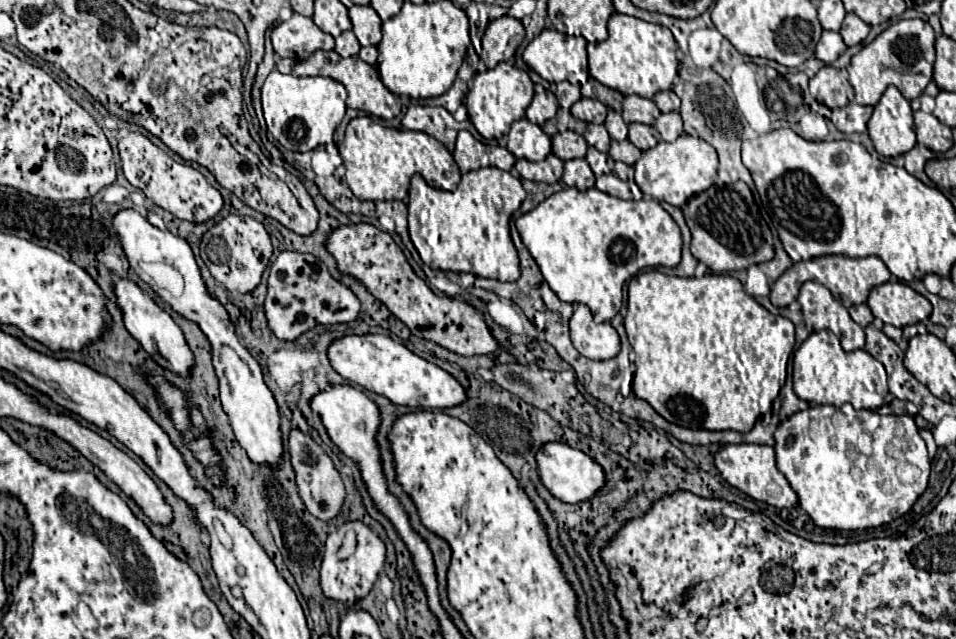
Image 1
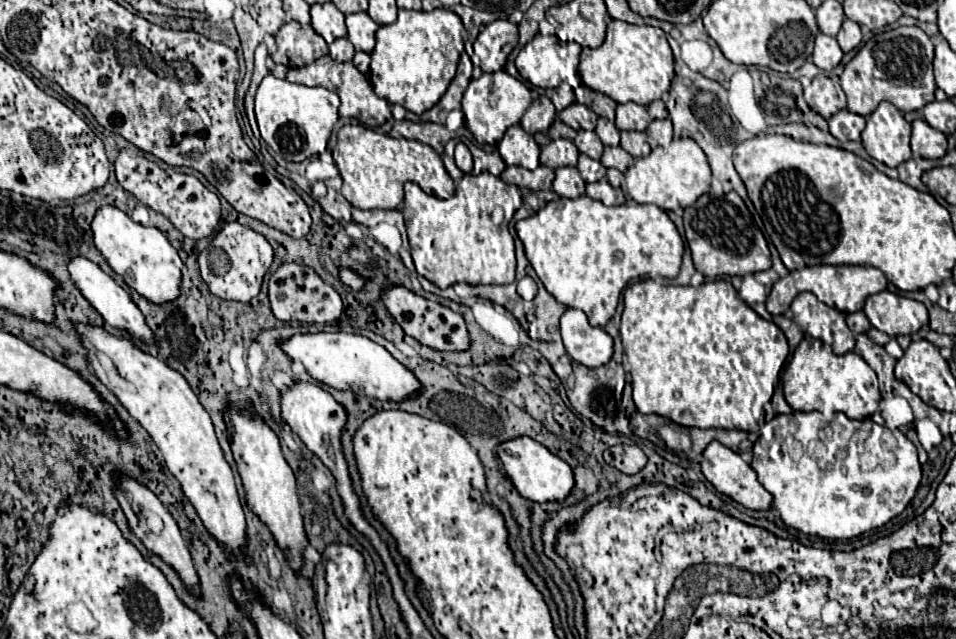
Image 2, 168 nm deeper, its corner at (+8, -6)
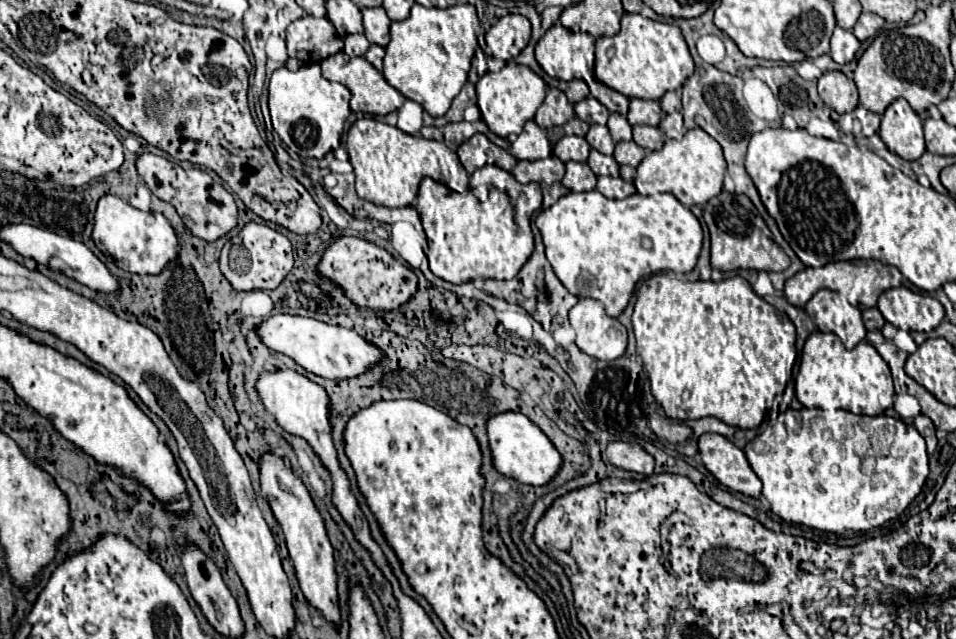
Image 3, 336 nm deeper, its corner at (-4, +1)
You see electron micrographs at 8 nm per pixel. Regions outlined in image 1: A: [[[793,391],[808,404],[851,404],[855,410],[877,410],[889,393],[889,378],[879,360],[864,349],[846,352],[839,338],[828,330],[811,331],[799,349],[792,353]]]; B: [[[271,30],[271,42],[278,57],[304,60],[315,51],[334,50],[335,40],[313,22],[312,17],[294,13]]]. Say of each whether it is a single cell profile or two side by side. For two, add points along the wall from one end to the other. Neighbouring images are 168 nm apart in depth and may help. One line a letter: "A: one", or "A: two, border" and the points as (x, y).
A: one
B: one

